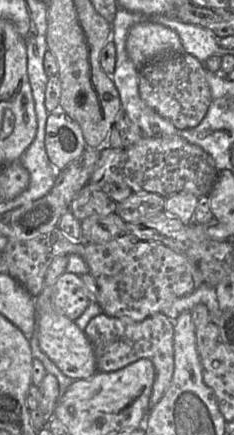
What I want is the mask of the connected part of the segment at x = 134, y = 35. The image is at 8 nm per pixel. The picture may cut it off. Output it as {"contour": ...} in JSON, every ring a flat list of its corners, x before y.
{"contour":[[154,22,134,25,127,37,127,53,140,68,160,55,183,51,179,35,172,29]]}

